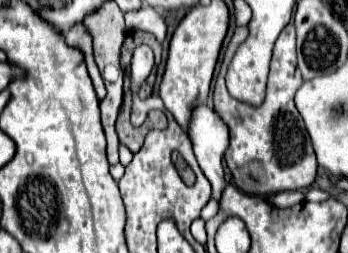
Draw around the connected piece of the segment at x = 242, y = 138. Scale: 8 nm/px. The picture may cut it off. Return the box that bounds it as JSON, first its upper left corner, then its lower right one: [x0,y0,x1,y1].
[214,25,316,195]

